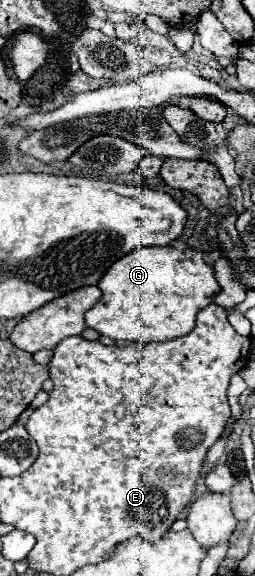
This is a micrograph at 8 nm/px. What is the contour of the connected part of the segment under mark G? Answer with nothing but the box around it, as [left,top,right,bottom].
[84,247,220,341]

